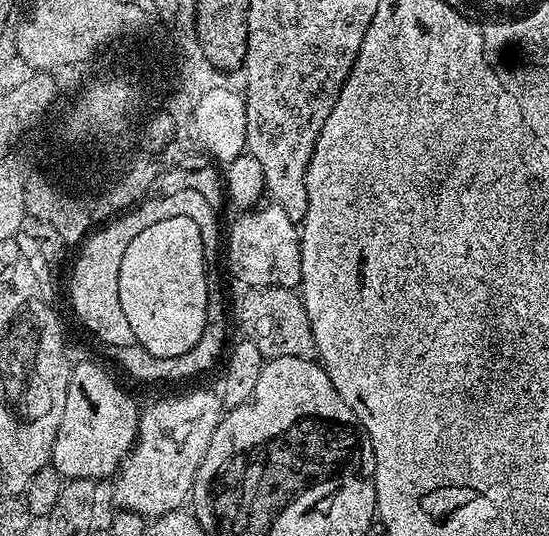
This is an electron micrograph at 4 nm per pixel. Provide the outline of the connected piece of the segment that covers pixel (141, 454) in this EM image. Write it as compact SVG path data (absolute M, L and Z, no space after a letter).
M214 390L186 392L183 396L170 396L167 400L158 400L147 408L143 407L138 417L138 436L134 439L134 447L122 461L113 481L114 496L118 499L117 507L143 518L179 511L185 505L182 503L191 499L200 462L204 462L204 454L208 454L208 442L212 442L212 434L216 434L216 426L223 415L223 406L218 401L217 391Z

